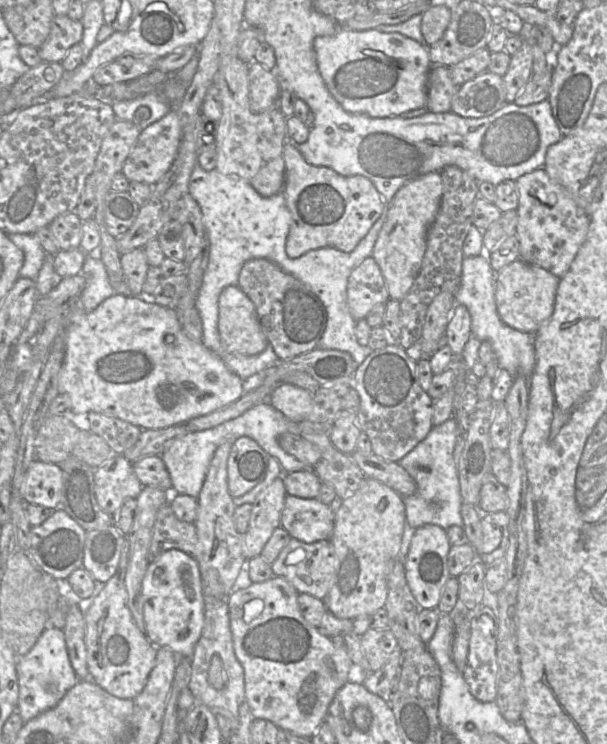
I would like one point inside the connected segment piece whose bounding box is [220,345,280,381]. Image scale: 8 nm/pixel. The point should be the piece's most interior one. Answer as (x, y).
(244, 366)

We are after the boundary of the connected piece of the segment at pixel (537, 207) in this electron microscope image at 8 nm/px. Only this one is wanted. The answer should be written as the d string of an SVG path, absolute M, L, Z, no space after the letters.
M544 167L520 176L516 182L519 194L516 235L520 242L520 259L561 278L587 238L589 215L563 186L550 178Z

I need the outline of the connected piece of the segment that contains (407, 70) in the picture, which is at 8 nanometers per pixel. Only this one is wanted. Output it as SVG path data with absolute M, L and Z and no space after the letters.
M338 26L334 35L317 37L314 50L319 73L345 111L386 118L426 107L428 75L433 65L429 50L417 41L376 28L357 31Z

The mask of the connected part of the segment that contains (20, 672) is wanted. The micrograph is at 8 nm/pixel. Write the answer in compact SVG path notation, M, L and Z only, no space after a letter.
M49 625L32 649L17 658L16 670L19 684L16 712L20 715L23 724L55 707L78 682L78 677L70 663L63 630Z

